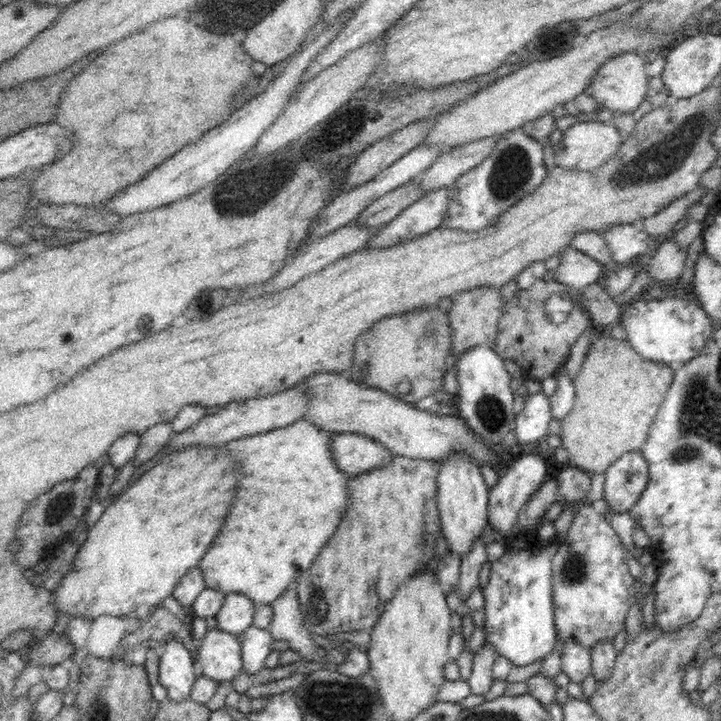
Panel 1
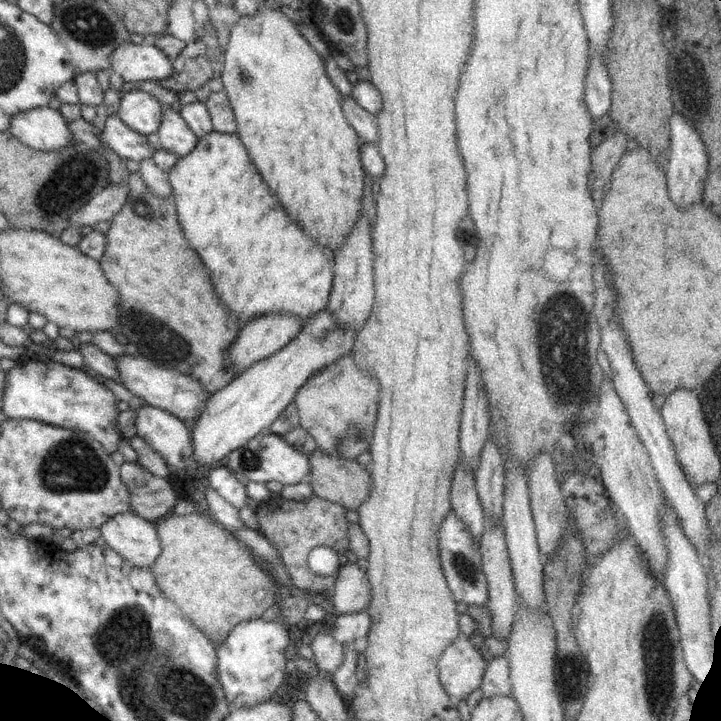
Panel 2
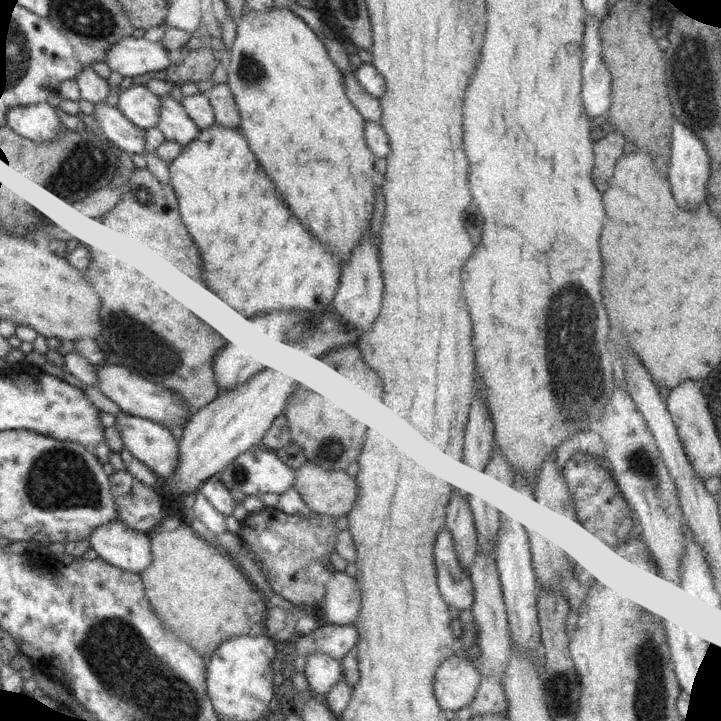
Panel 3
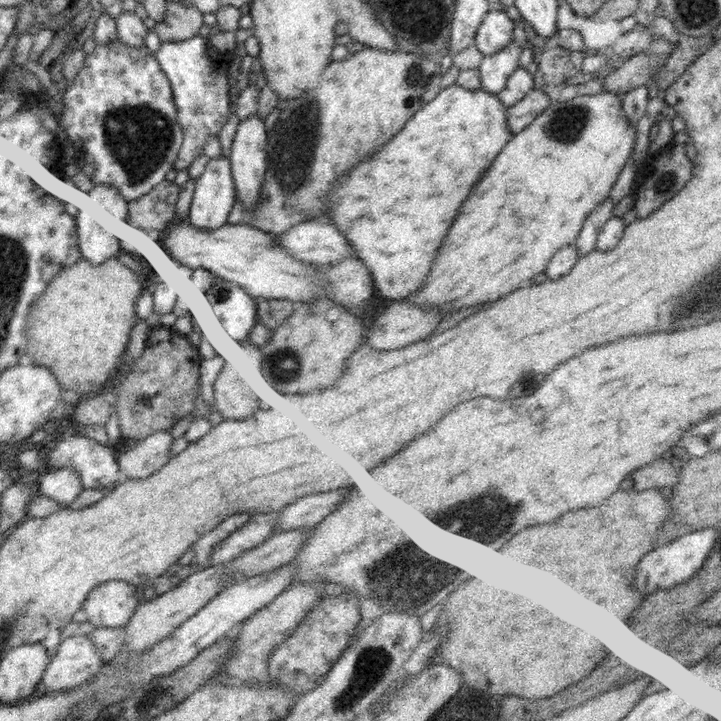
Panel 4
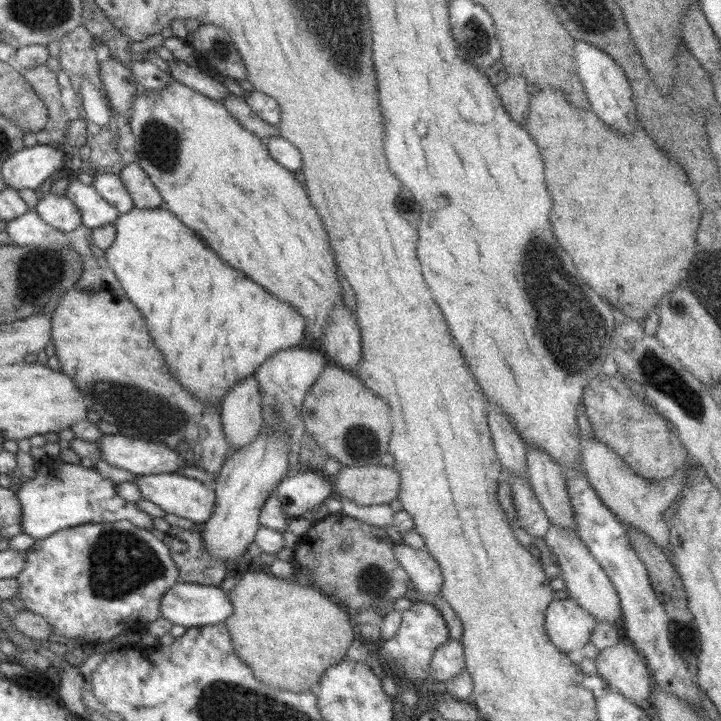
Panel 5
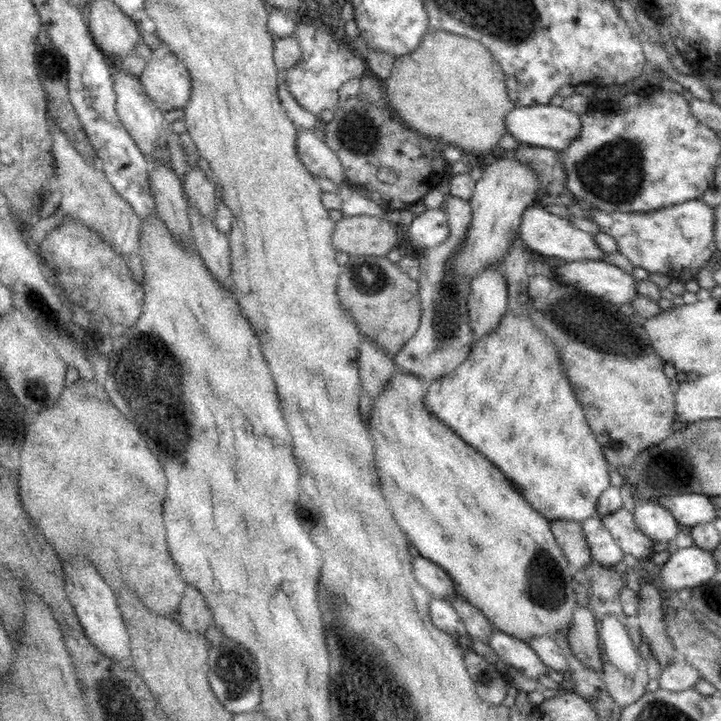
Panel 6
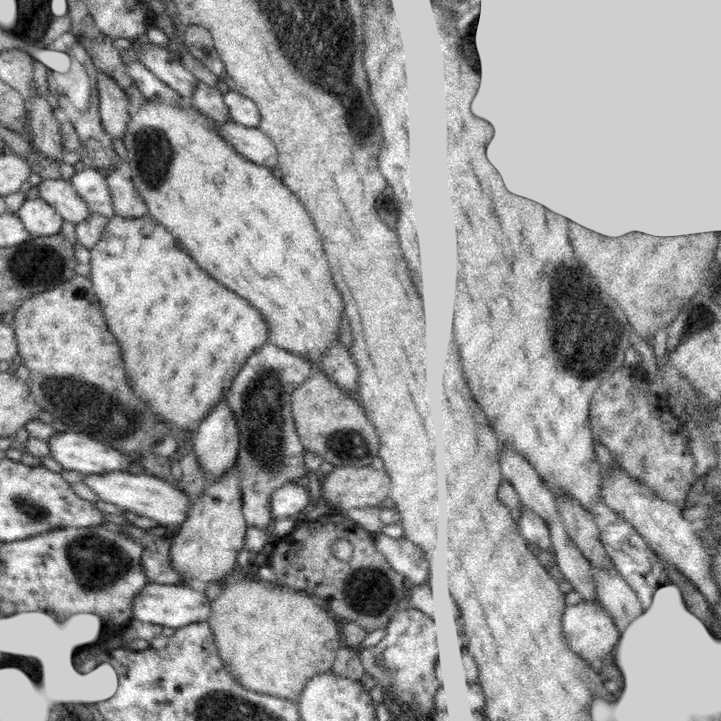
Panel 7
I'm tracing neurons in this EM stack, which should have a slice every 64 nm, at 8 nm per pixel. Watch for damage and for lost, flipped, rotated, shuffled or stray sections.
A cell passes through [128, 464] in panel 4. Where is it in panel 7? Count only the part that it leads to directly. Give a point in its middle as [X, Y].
[405, 556]

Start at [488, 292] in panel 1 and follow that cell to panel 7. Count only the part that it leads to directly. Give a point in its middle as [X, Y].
[346, 488]

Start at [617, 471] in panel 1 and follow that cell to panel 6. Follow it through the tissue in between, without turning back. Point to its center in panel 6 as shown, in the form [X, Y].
[546, 125]

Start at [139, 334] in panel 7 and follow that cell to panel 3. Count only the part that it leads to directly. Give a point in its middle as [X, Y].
[257, 260]

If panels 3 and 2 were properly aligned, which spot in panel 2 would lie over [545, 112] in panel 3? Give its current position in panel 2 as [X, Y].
[541, 119]

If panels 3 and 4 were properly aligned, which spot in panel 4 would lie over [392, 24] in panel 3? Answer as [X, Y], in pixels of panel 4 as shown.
[667, 232]

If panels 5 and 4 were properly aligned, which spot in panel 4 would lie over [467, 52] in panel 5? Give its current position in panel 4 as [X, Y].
[689, 424]

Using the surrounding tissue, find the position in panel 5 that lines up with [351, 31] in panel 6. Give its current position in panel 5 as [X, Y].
[387, 689]

